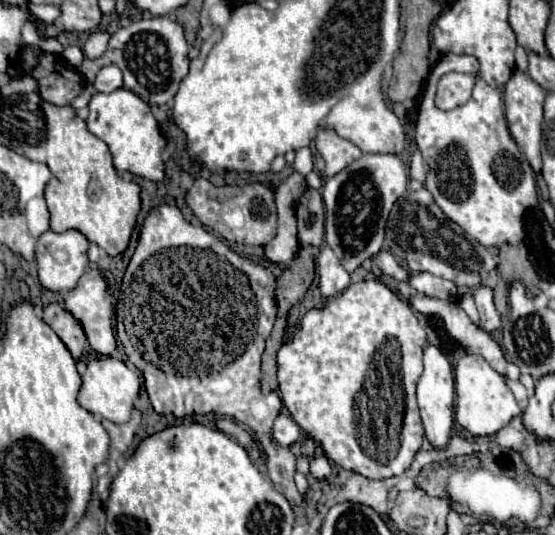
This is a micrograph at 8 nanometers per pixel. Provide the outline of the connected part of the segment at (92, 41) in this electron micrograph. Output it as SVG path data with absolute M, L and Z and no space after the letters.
M94 32L86 38L84 42L84 56L88 58L98 58L104 50L106 50L106 44L108 44L108 32Z

